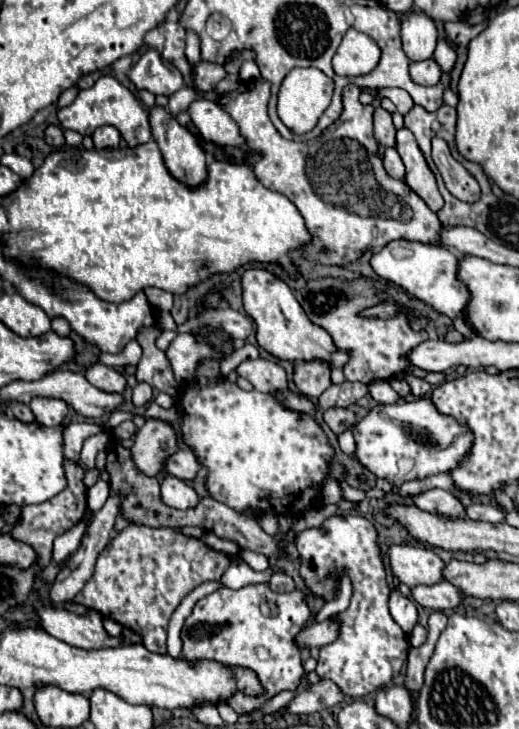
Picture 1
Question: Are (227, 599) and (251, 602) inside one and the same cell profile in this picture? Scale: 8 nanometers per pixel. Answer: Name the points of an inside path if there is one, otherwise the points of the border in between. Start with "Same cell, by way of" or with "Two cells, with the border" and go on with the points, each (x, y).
Same cell, by way of (238, 606)

